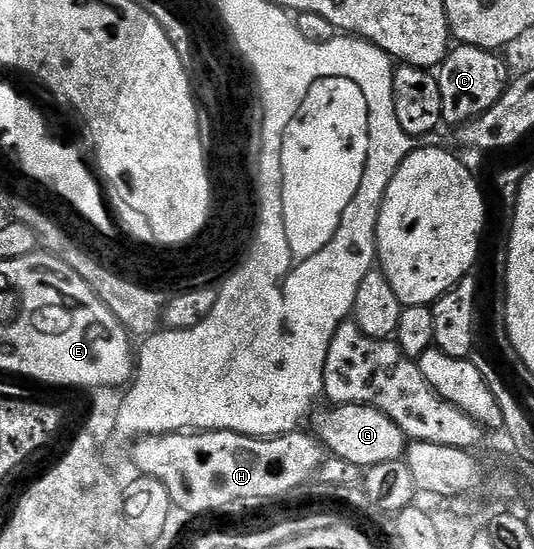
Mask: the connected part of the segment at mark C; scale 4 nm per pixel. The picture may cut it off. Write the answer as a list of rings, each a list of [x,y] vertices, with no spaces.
[[[462,44],[456,45],[437,67],[437,77],[441,88],[443,121],[452,128],[464,126],[469,120],[489,112],[489,108],[501,100],[509,85],[506,61],[496,51]]]

